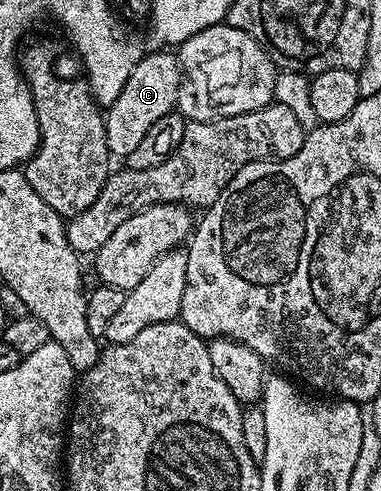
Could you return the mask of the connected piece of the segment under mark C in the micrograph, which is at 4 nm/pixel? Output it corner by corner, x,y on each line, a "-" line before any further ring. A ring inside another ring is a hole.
155,49
152,55
135,59
133,73
129,73
129,81
125,81
125,89
121,89
121,97
113,101
105,111
105,137
107,148
112,156
125,157
137,149
137,144
161,121
161,117
172,114
179,102
179,83
183,73
179,66
178,54
167,49

